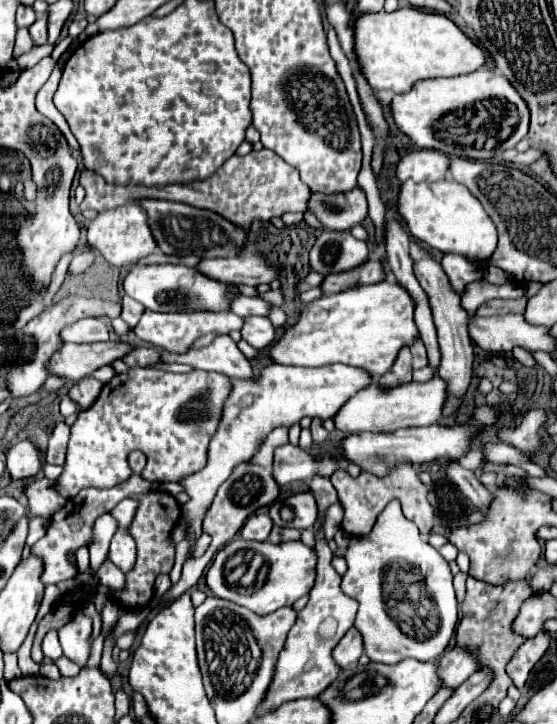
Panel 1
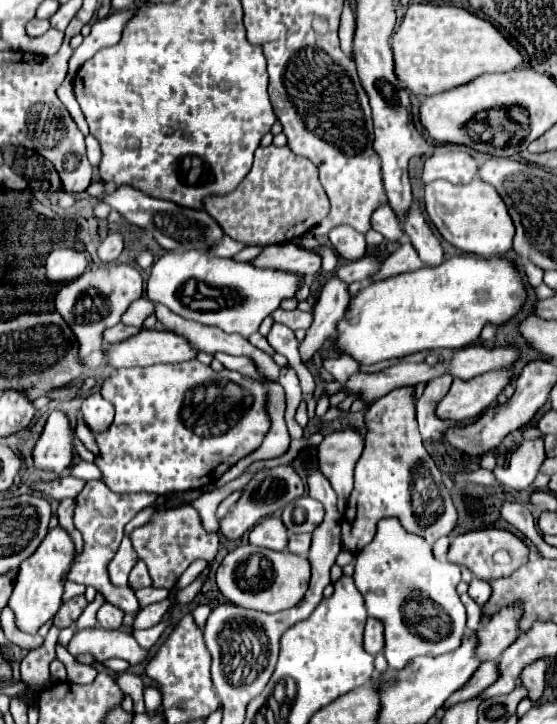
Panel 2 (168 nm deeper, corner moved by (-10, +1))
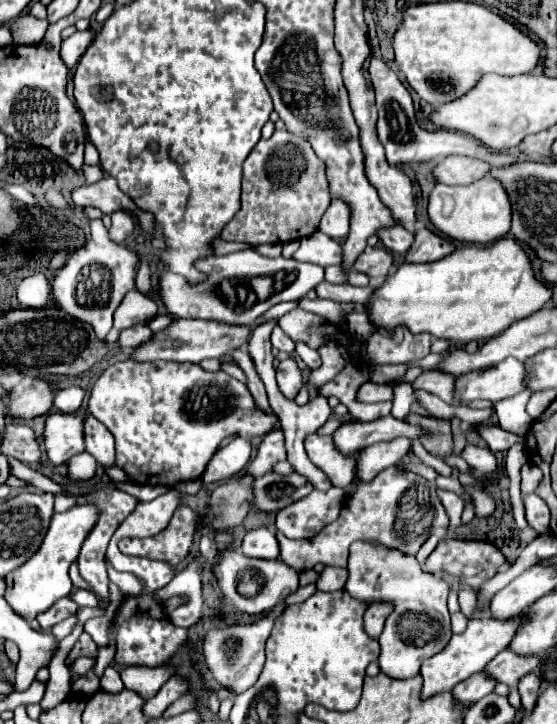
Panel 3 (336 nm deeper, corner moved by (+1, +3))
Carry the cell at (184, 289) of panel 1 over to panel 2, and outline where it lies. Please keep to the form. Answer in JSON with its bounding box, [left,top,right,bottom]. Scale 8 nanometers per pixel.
[146,250,304,338]

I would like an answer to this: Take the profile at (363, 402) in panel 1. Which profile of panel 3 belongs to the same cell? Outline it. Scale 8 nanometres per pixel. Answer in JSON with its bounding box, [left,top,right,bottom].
[453,358,525,404]

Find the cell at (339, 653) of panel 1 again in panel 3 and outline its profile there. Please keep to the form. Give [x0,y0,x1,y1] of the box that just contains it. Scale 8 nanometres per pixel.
[363,602,391,638]

